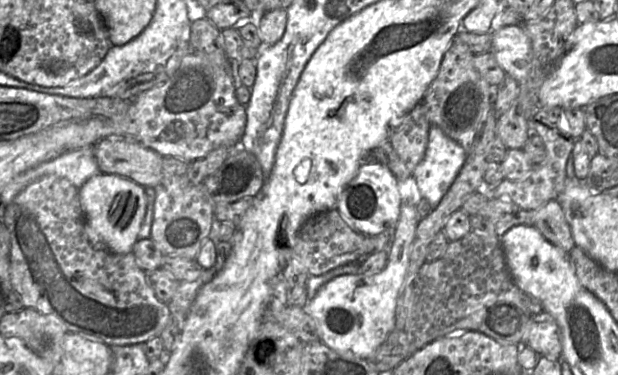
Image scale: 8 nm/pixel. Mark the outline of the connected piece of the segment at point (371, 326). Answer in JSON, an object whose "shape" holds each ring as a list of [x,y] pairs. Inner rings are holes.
{"shape":[[[401,203],[399,219],[395,225],[388,262],[384,270],[372,276],[350,274],[336,277],[323,285],[312,299],[307,299],[303,308],[316,323],[322,343],[335,352],[351,352],[361,359],[369,359],[375,354],[395,328],[398,292],[406,276],[409,254],[418,222],[416,207],[411,203]]]}

